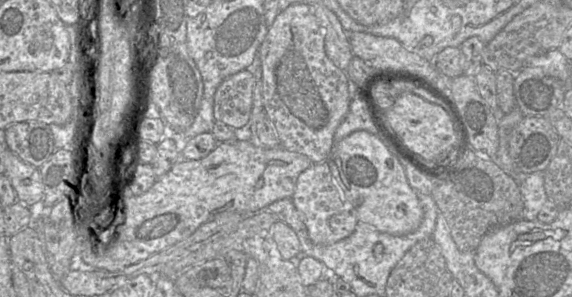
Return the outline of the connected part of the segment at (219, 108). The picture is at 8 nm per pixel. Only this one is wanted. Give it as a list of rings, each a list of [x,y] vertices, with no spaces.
[[[248,70],[239,71],[222,81],[213,98],[216,121],[233,129],[244,128],[251,116],[256,79]]]

